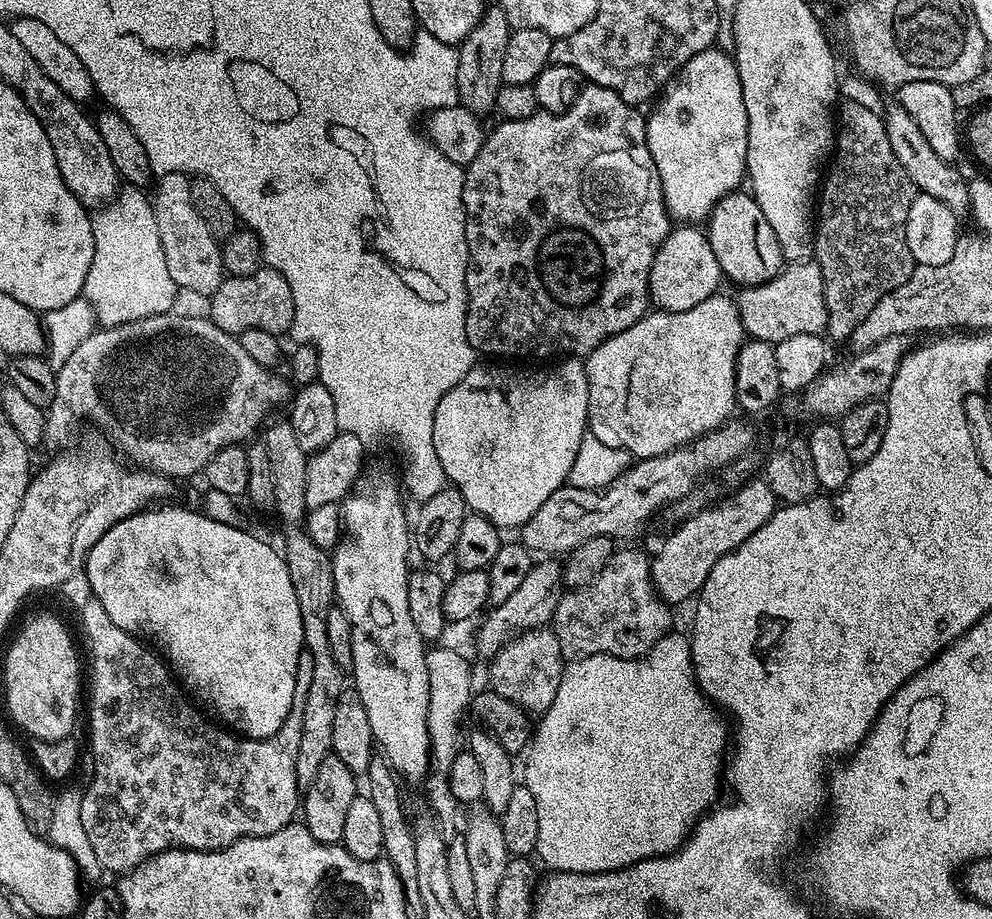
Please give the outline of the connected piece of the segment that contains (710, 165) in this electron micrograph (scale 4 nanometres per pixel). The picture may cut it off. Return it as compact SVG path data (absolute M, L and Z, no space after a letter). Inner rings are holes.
M716 46L694 54L659 93L655 104L656 109L646 116L646 142L662 182L669 217L676 222L707 221L712 207L728 193L737 191L748 171L748 119L735 59Z

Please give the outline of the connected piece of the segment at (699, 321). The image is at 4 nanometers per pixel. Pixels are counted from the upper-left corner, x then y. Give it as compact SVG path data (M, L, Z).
M717 294L690 306L690 310L649 311L634 326L614 334L588 353L587 431L606 446L622 448L629 457L645 460L664 456L684 444L719 428L733 415L736 403L736 365L746 343L746 333L730 295Z

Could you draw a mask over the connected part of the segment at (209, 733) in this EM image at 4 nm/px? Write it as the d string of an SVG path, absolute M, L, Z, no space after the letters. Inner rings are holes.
M94 598L88 600L78 609L78 616L80 616L80 628L84 631L85 638L88 639L88 652L92 655L92 693L89 696L87 693L86 696L87 704L89 700L88 724L92 727L92 781L89 782L88 788L83 789L82 826L90 838L90 846L94 850L94 854L98 854L101 869L108 871L109 868L110 871L116 872L115 874L127 874L137 868L143 860L149 860L152 856L157 856L159 852L164 852L168 848L197 848L203 852L213 852L216 848L225 848L238 842L243 836L274 834L293 823L295 816L292 815L295 812L297 815L302 804L302 789L298 786L295 770L298 763L298 746L302 739L302 710L306 707L306 690L310 687L310 677L314 675L314 662L306 650L301 652L298 658L298 674L294 682L294 702L290 706L290 714L286 714L286 722L282 722L282 726L273 736L267 736L261 740L249 740L225 730L219 723L209 719L185 695L181 685L174 679L167 663L151 647L145 646L132 633L114 626L110 614L106 614L106 610L102 610L102 602L98 602Z

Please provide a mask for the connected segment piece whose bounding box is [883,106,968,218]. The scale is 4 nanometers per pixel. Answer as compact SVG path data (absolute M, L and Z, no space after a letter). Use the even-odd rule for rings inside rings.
M893 106L889 112L883 113L886 126L886 138L890 138L890 146L894 154L898 154L898 162L902 162L902 170L906 170L908 177L916 183L917 189L925 196L938 198L958 218L968 212L968 180L960 177L960 172L949 161L938 158L934 150L930 150L930 142L922 138L922 130L918 130L914 118L906 114L906 110Z

